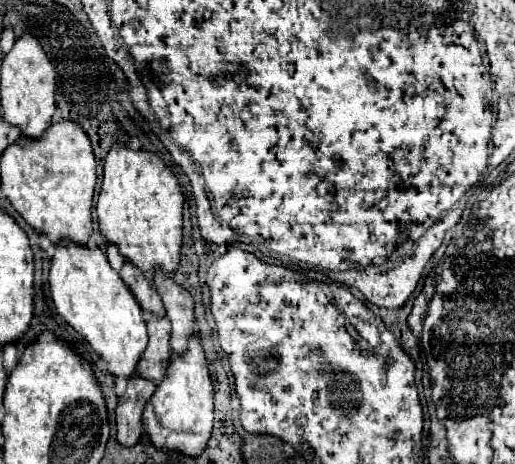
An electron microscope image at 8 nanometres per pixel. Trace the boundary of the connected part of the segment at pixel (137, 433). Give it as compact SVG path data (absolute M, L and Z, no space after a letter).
M133 375L127 383L125 395L119 399L117 405L117 443L123 447L133 447L143 437L143 423L141 415L155 391L155 385L147 379Z

